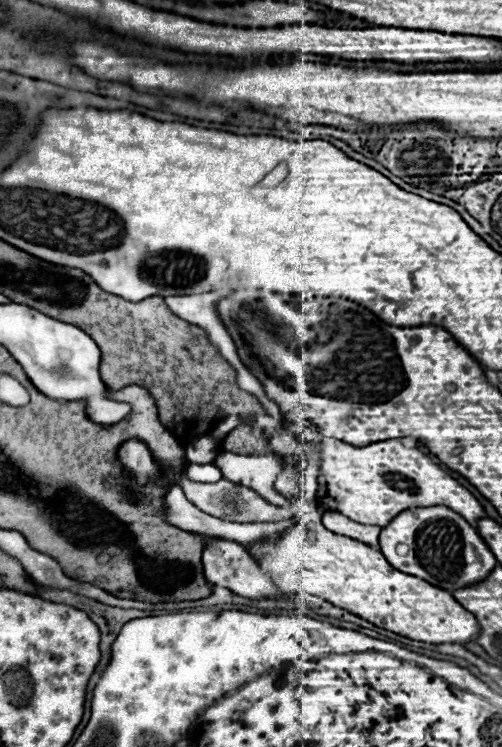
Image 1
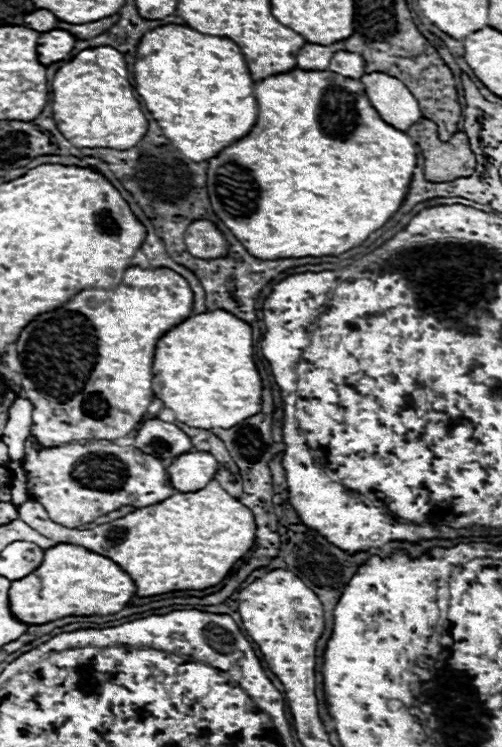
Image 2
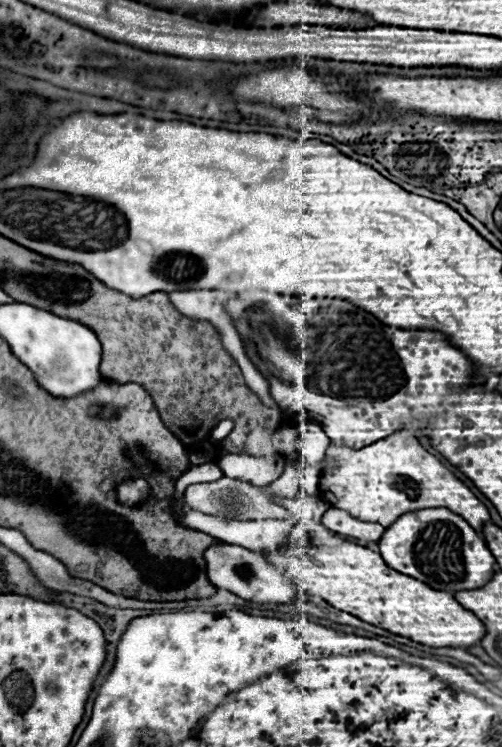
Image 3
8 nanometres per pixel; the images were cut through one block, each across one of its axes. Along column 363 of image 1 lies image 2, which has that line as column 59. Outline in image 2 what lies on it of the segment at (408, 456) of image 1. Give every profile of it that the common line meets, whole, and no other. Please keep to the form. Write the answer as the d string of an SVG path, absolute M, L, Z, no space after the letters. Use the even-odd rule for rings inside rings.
M28 438L24 472L30 498L36 498L54 522L68 528L94 522L98 516L118 510L120 506L142 508L176 494L176 488L168 482L162 460L140 452L136 446L118 446L108 440L64 444L38 452L34 438Z

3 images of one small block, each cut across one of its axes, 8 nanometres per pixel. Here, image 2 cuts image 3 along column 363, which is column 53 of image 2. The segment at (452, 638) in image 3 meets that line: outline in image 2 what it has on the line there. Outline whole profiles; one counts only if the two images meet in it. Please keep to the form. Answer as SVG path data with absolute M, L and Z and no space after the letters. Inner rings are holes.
M56 544L52 548L46 550L42 564L30 572L26 578L14 580L12 582L12 590L8 592L12 598L12 612L16 614L16 618L20 618L22 622L28 624L46 624L64 616L108 616L108 614L116 614L120 612L136 594L136 584L134 580L110 558L90 552L82 546L76 544Z

